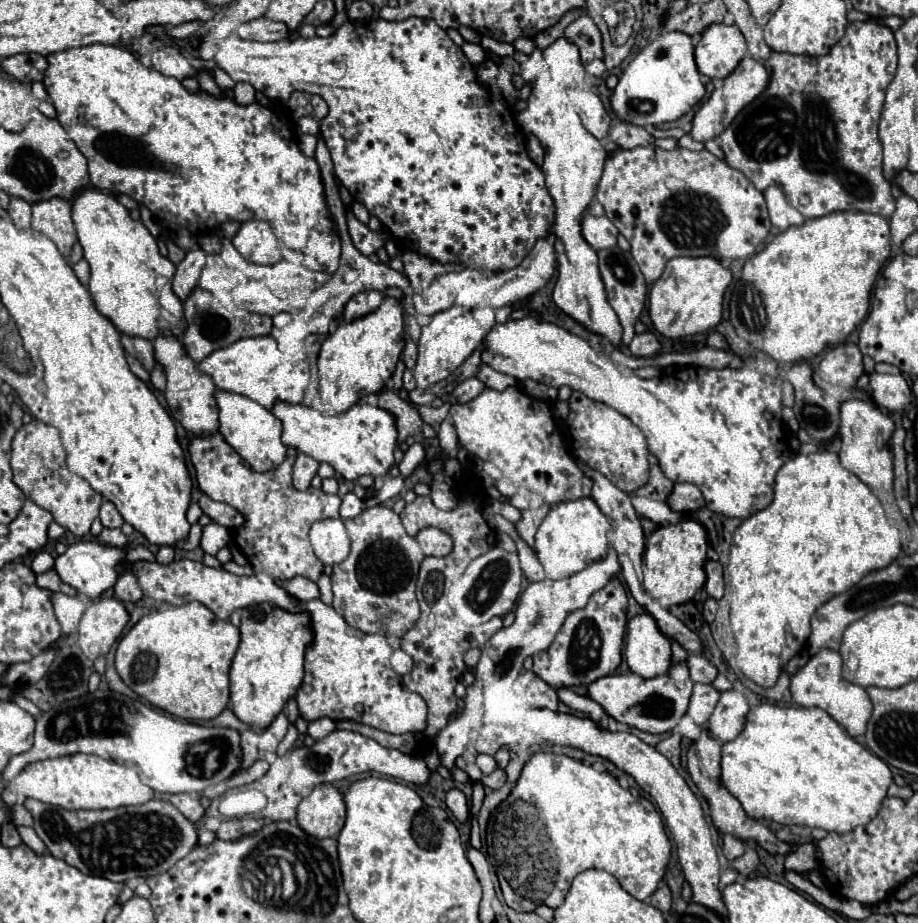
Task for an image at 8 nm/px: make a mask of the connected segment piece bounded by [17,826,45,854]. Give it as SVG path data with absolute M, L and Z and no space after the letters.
M17 826L17 832L21 834L21 838L23 838L23 842L33 850L33 852L37 852L37 854L43 854L45 852L45 844L41 842L41 838L35 834L35 830L33 828L25 828L25 826Z

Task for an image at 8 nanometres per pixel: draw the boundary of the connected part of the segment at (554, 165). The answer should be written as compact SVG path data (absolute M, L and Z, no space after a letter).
M559 38L547 50L543 50L547 72L531 82L533 92L529 96L527 110L517 114L517 124L539 138L545 150L545 162L541 166L547 182L547 190L555 202L555 256L557 256L557 282L553 288L555 304L573 320L583 324L589 332L607 338L615 348L621 348L623 328L617 314L607 302L605 286L597 266L597 252L585 242L581 234L581 216L589 208L597 182L603 172L607 152L603 144L585 130L571 102L567 102L567 88L577 86L583 80L583 64L579 50L573 42Z

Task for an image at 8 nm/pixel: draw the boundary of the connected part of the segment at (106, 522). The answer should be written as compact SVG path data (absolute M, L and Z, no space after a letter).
M103 500L99 520L101 520L101 524L103 524L105 528L121 528L121 524L123 524L121 514L117 512L117 508L115 508L109 500Z

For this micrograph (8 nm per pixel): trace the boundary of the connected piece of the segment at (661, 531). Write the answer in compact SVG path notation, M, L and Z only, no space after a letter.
M681 520L677 524L657 528L645 544L643 552L643 588L663 608L689 602L705 584L703 564L707 560L707 534L695 520Z

